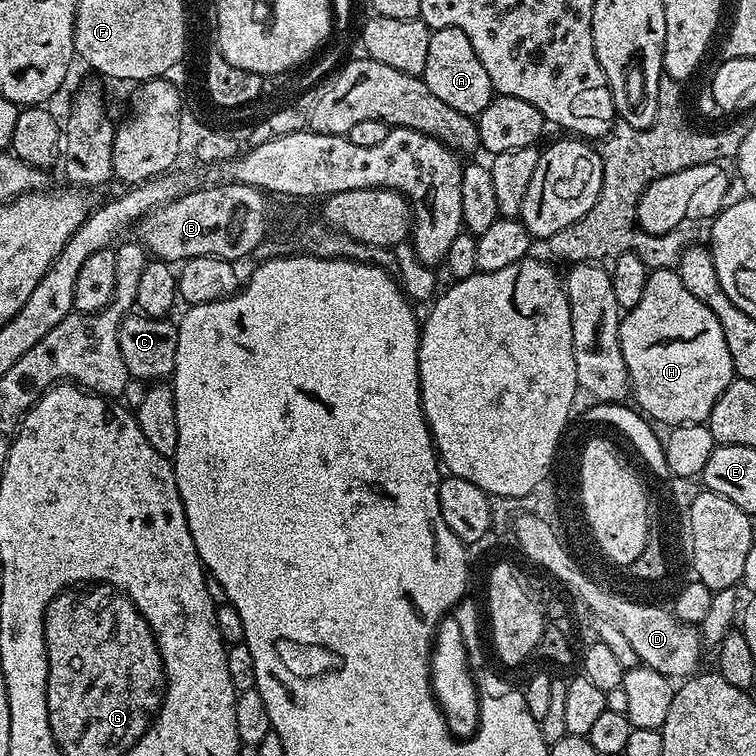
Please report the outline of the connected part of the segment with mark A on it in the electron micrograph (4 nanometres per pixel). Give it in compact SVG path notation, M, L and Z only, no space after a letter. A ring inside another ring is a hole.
M437 28L432 32L422 79L435 97L446 102L446 106L471 118L479 117L480 112L486 110L494 98L490 74L486 74L486 66L482 66L470 38L466 38L460 28Z

